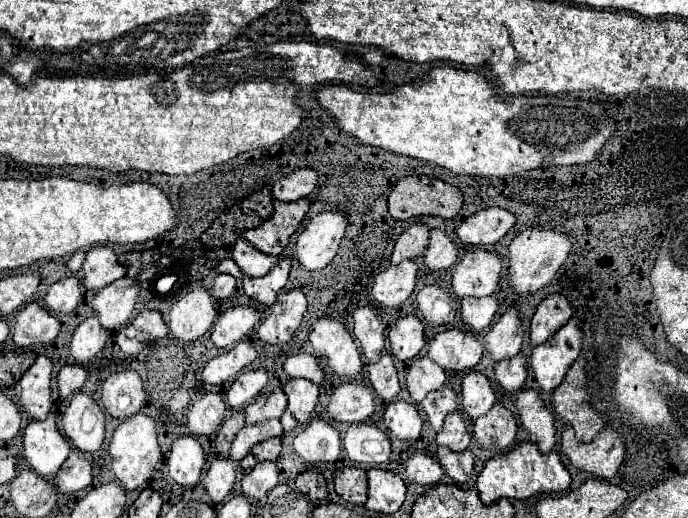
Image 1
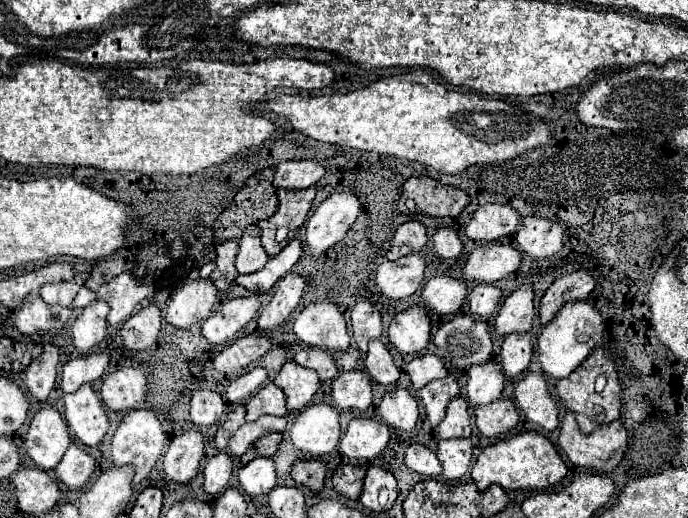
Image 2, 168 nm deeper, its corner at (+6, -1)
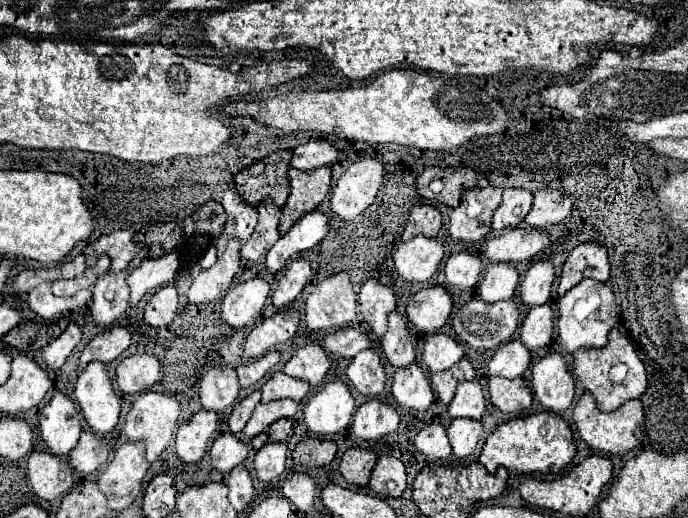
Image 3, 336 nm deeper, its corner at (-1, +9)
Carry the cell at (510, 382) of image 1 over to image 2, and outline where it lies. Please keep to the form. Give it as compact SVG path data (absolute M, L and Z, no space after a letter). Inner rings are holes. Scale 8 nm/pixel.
M530 332L508 334L504 338L502 352L500 352L502 368L504 368L506 376L510 376L510 378L520 376L528 368L528 364L532 360L532 352L534 352L534 346L532 346Z

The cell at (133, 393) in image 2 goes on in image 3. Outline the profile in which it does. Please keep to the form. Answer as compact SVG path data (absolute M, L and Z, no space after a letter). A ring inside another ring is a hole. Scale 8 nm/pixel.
M149 354L127 356L117 366L117 386L123 394L141 394L159 382L159 360Z

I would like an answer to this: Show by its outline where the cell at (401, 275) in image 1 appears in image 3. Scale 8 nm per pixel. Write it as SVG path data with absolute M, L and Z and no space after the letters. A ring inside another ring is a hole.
M415 236L395 252L395 270L407 282L427 282L435 274L443 252L445 248L437 240Z

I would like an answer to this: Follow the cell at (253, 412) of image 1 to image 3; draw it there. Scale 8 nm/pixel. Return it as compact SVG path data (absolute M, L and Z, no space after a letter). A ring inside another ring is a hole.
M273 372L271 378L261 386L261 402L267 404L271 400L281 400L281 398L293 398L297 402L301 402L307 394L309 394L309 384L297 378L291 378L283 372Z

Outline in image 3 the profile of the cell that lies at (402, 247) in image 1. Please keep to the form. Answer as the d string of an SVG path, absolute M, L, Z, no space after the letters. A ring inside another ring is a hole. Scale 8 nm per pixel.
M417 204L411 208L407 224L401 234L401 242L409 242L415 236L427 236L435 238L441 228L441 214L437 208L427 206L427 204Z

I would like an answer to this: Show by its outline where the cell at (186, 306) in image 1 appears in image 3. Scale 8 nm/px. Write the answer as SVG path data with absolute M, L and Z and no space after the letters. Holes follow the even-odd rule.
M229 242L223 256L209 270L203 270L191 284L187 300L191 304L207 304L221 298L233 284L235 274L239 272L239 242Z

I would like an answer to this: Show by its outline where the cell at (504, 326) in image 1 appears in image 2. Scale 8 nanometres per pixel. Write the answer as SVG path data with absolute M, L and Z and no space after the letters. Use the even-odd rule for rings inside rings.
M520 286L504 300L504 304L496 316L494 334L506 336L510 332L526 332L532 328L534 316L536 316L536 312L534 312L534 288Z

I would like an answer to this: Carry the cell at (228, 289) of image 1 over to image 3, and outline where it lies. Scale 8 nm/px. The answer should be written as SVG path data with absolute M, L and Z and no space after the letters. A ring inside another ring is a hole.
M229 186L229 190L225 190L221 204L225 208L227 222L225 222L223 234L217 240L219 256L225 252L227 242L233 238L237 238L241 244L247 244L249 236L253 234L253 228L257 224L257 210L253 206L247 206L243 202L241 194L237 194L237 190L233 186Z

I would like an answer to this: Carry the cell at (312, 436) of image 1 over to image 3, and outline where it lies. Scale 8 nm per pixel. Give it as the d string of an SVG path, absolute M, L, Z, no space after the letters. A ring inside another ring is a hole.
M329 382L303 406L305 426L317 436L331 436L347 430L355 400L343 382Z

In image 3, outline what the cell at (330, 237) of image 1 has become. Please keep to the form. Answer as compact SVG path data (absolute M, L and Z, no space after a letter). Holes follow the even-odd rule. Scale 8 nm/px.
M363 158L351 164L331 194L329 214L343 222L353 222L373 204L383 184L383 176L383 162L375 158Z

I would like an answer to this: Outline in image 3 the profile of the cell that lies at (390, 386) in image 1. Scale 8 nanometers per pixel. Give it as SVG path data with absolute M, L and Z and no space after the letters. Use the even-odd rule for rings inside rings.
M399 312L389 314L389 330L379 340L379 344L391 366L405 368L405 366L413 364L415 350L413 350L413 342L411 342L411 332L407 328L405 318Z

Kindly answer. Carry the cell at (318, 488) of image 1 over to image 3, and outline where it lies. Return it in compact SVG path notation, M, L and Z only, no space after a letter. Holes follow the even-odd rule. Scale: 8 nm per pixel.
M305 438L301 440L295 450L293 450L293 460L295 464L303 464L303 466L327 466L331 464L331 460L335 458L337 446L335 442L329 440L313 440L313 438Z

